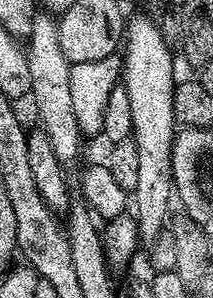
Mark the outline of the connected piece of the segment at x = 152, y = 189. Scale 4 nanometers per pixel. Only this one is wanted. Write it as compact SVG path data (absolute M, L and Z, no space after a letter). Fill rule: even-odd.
M135 18L126 23L125 26L125 50L123 54L123 77L121 85L129 92L129 104L133 107L133 128L131 133L137 148L138 155L138 181L133 191L133 217L139 225L139 237L144 243L150 244L155 237L164 233L168 225L167 213L171 210L171 198L173 202L173 191L175 181L171 164L172 146L175 143L177 123L173 112L173 92L177 85L175 78L175 62L171 59L168 48L157 30L156 24L145 18Z

